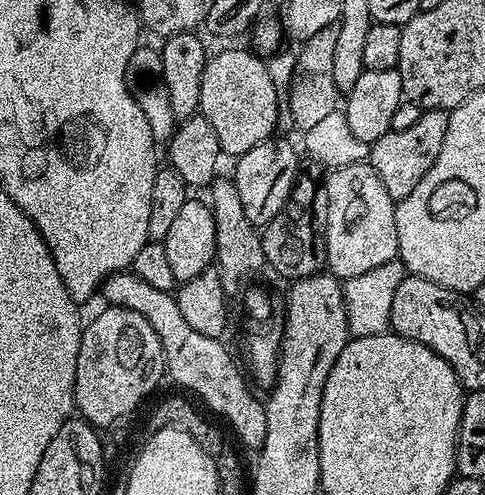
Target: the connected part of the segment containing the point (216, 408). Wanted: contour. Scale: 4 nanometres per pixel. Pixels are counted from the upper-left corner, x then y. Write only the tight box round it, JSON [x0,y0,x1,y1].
[101,271,267,451]

